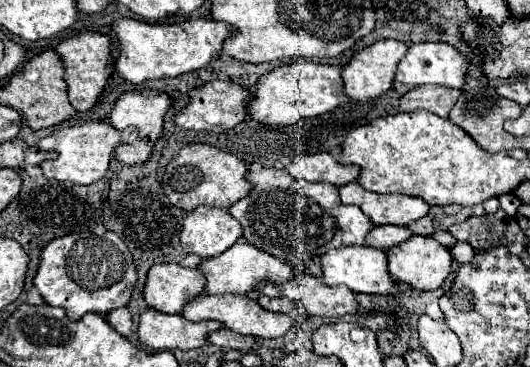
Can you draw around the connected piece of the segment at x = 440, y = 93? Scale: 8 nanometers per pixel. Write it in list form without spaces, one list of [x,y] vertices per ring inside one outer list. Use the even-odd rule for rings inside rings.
[[[420,86],[406,92],[400,98],[398,112],[428,110],[440,118],[448,118],[448,112],[452,110],[458,96],[460,96],[460,90],[450,90],[444,86]]]

